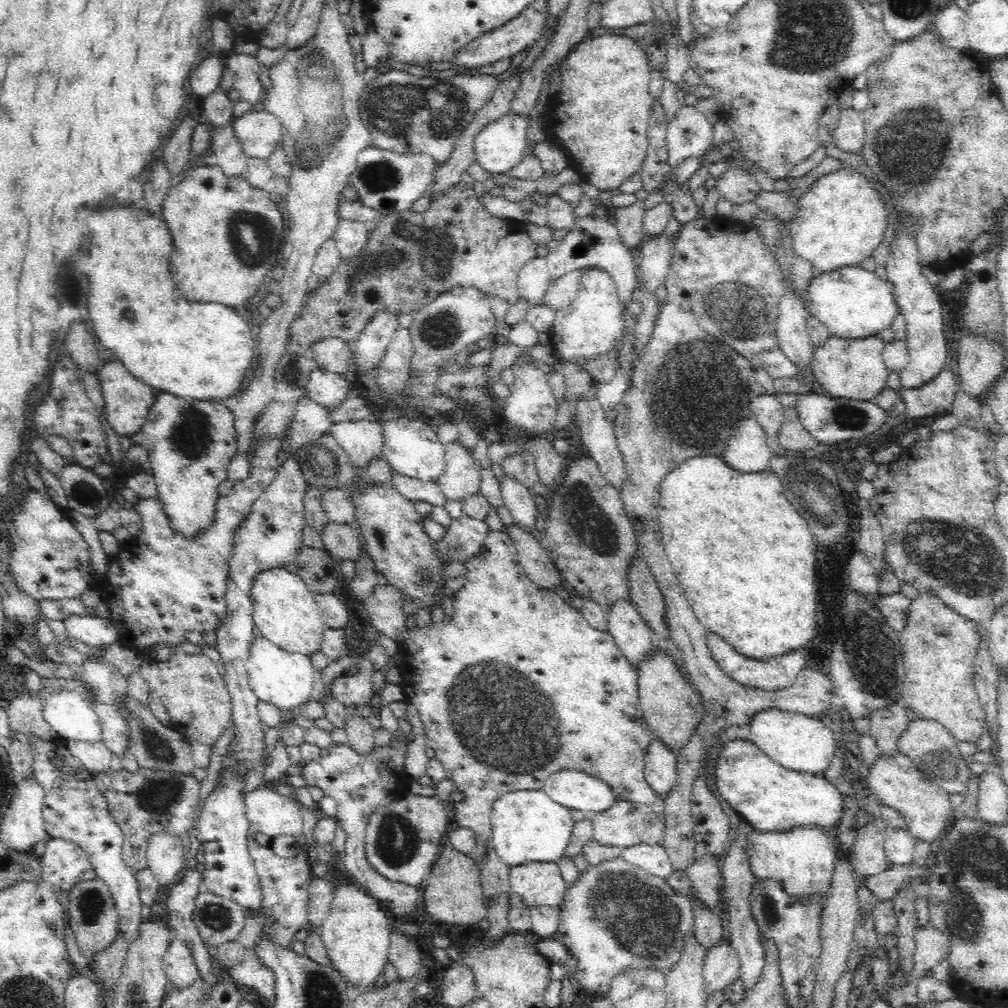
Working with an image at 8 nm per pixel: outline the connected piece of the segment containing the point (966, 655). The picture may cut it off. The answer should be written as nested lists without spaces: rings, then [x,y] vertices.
[[[922,596],[912,601],[910,614],[901,632],[902,662],[904,663],[902,702],[905,708],[912,710],[916,719],[938,721],[959,742],[976,743],[988,726],[985,711],[982,708],[975,689],[974,661],[979,648],[979,636],[976,623],[955,614],[938,598]]]

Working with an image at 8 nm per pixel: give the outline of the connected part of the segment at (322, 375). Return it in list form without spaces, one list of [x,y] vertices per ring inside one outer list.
[[[314,366],[308,374],[304,396],[320,406],[334,406],[342,402],[351,391],[348,375]]]

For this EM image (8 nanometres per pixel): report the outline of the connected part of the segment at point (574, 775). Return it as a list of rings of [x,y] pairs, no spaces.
[[[574,769],[561,770],[548,777],[542,789],[552,802],[570,810],[581,810],[588,816],[608,810],[616,800],[608,785]]]

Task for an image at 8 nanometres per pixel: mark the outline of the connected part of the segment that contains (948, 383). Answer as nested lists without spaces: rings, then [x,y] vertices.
[[[947,367],[918,388],[901,386],[896,392],[906,405],[905,416],[922,418],[944,414],[951,410],[956,394],[956,383],[954,375]]]

